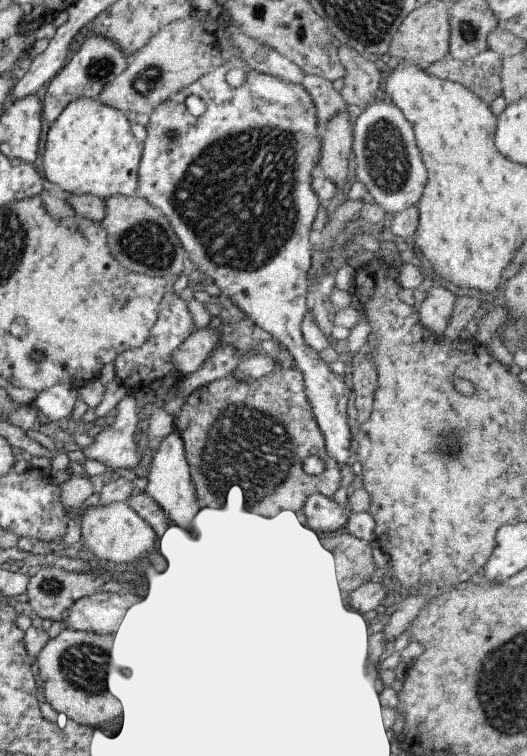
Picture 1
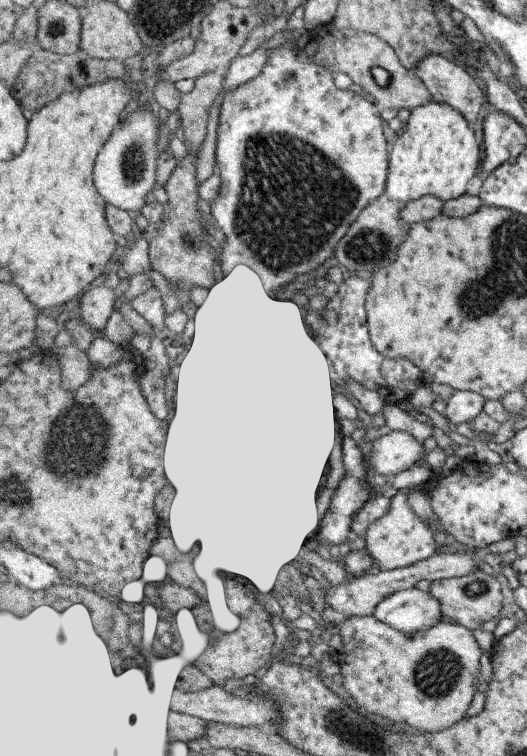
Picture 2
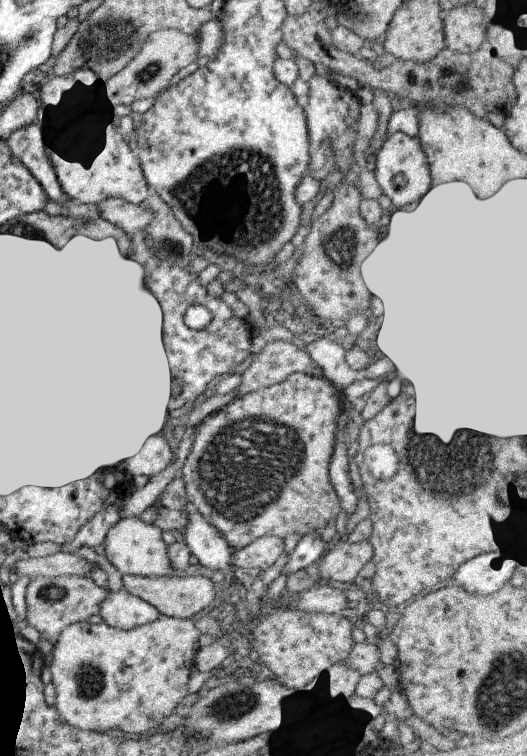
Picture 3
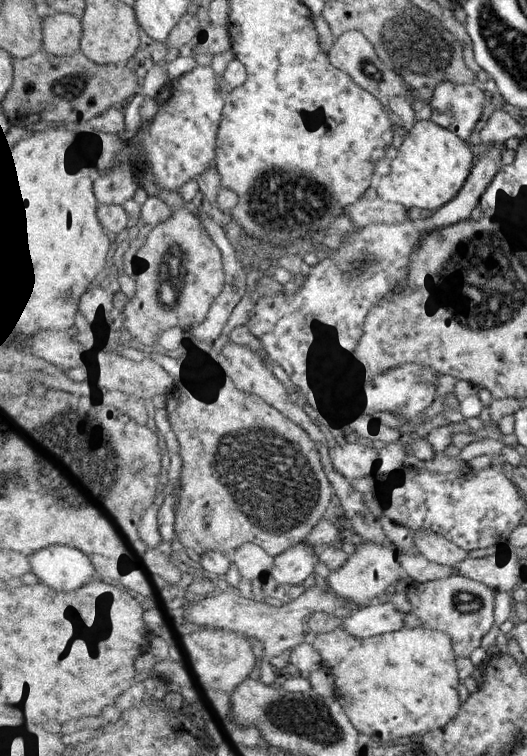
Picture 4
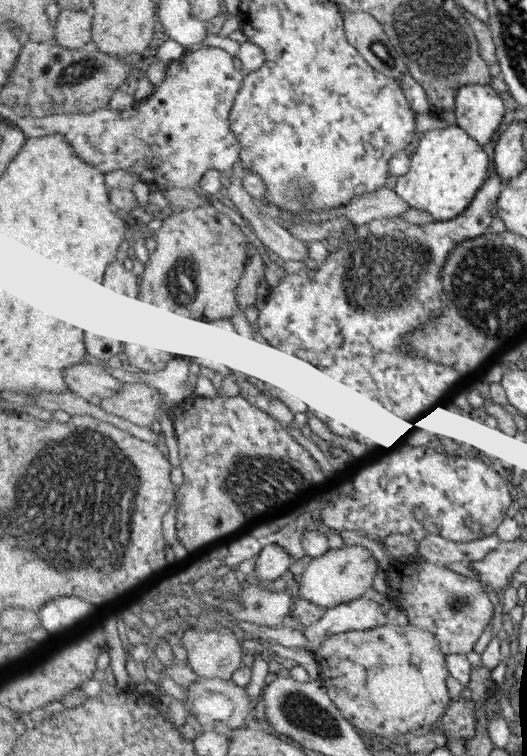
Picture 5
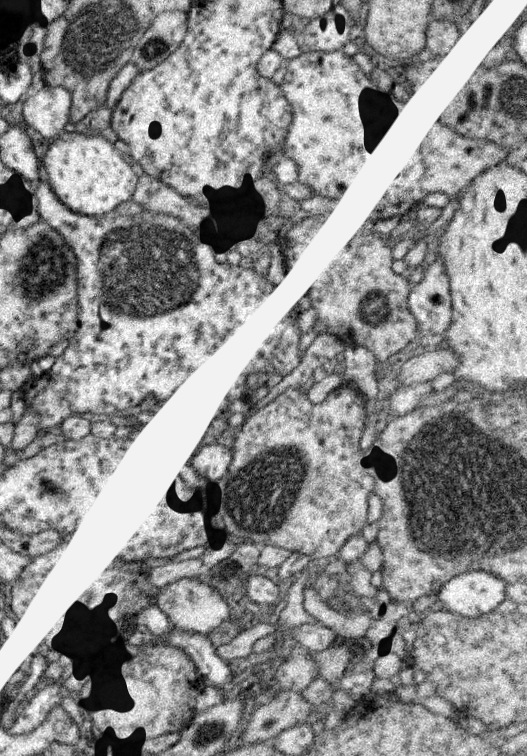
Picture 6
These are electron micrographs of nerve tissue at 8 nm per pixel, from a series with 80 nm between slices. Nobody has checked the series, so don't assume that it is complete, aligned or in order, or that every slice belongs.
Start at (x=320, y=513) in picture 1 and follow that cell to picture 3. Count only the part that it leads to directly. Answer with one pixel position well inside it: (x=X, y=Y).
(x=309, y=548)

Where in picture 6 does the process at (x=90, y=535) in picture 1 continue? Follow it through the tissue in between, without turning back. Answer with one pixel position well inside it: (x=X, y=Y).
(x=194, y=607)

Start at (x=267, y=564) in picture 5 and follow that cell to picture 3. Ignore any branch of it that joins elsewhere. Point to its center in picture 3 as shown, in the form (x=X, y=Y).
(x=202, y=540)

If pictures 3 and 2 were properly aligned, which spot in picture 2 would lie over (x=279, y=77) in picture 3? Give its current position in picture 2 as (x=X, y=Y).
(x=247, y=77)

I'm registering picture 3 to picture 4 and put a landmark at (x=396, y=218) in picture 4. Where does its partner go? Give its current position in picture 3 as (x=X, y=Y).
(x=127, y=216)

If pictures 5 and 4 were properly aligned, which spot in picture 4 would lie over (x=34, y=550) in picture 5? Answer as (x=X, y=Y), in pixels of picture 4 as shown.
(x=40, y=507)

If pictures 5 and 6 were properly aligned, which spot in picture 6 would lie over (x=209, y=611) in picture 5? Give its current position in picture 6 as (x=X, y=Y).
(x=305, y=622)

